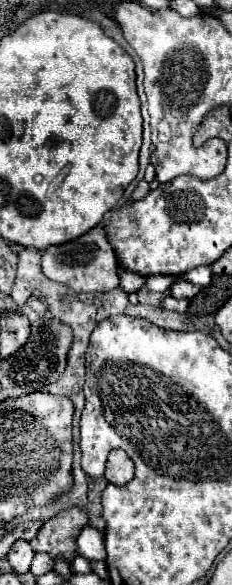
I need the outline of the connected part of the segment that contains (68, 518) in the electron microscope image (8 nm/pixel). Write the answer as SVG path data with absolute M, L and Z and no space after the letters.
M78 508L60 512L40 528L38 536L32 540L32 548L34 552L48 552L52 558L64 556L68 562L72 562L76 556L76 536L86 524L88 514Z

